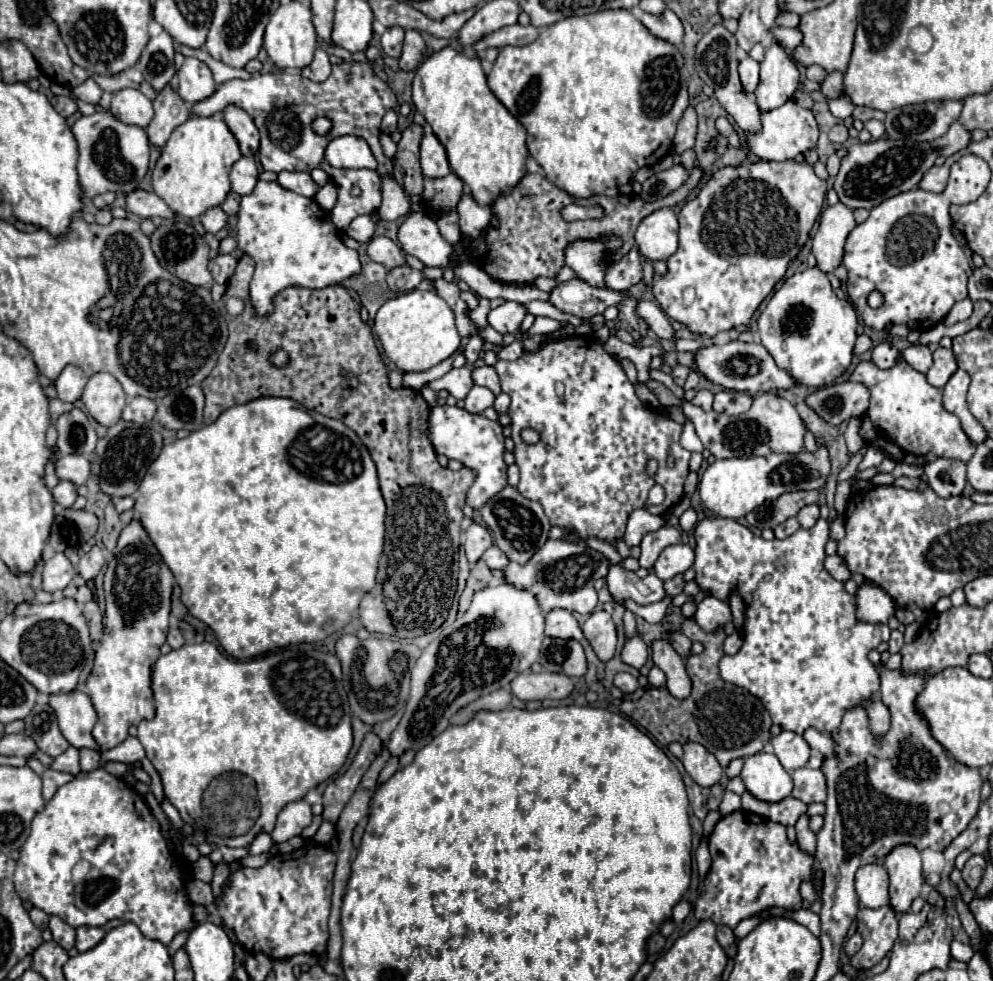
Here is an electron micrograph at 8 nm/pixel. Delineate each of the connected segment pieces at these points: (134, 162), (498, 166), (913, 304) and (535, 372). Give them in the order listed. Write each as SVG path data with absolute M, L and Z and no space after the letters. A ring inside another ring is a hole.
M96 111L94 115L88 117L80 117L74 127L72 127L74 139L78 143L78 181L82 187L82 193L86 197L96 197L100 193L106 191L134 191L138 187L138 183L144 179L146 171L148 171L148 155L150 155L150 147L148 147L148 135L142 127L134 127L134 125L126 125L118 119L114 119L110 115L110 111Z
M450 47L430 55L418 69L412 83L412 101L416 111L432 127L434 135L446 149L446 157L452 173L460 177L464 187L470 191L478 205L492 207L502 195L508 195L526 173L526 129L510 115L510 111L494 97L486 85L486 75L482 71L480 59L468 53L458 53Z
M910 189L882 201L864 223L852 229L842 263L848 269L848 297L866 327L882 331L886 325L896 323L922 333L942 323L952 305L968 297L966 281L972 267L950 233L948 207L950 203L942 195ZM872 291L880 291L884 297L878 309L866 303Z
M572 335L554 339L542 345L538 351L526 351L524 357L514 363L498 361L494 369L502 381L502 391L512 399L508 415L512 419L512 439L516 443L514 457L516 465L520 467L518 491L524 497L538 501L552 525L570 527L580 535L580 539L598 537L614 545L614 541L624 535L630 511L646 507L646 497L654 483L664 487L666 499L662 505L648 507L650 513L664 515L682 499L690 461L690 451L680 445L682 425L662 413L652 411L636 397L634 385L628 381L620 361L606 353L596 337ZM558 385L564 387L564 401L556 393ZM524 427L534 429L540 435L540 441L534 445L524 443L520 437ZM668 453L674 455L672 467L668 467ZM650 457L658 461L658 473L654 477L646 473L646 461Z

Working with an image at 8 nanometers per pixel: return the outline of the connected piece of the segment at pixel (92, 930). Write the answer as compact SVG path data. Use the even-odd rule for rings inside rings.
M78 927L76 929L76 949L78 951L88 951L90 947L98 945L106 931L102 927Z

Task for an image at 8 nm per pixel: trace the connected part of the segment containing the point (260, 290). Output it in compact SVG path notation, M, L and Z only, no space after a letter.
M258 181L254 191L242 197L236 239L238 247L256 263L250 281L250 303L260 317L274 311L276 293L290 285L322 289L360 271L358 251L342 243L338 229L330 223L330 213L320 209L314 199L292 193L276 181Z

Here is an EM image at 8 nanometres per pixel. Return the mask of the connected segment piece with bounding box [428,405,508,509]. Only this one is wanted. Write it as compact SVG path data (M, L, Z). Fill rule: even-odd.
M432 407L430 409L430 419L428 419L428 437L436 449L436 453L442 453L446 457L452 457L460 461L462 465L472 465L476 471L476 481L468 489L466 503L472 509L480 509L486 501L490 501L498 491L502 491L506 483L506 469L508 465L504 463L504 435L502 435L502 425L498 421L490 421L484 415L472 415L466 409L460 407Z

